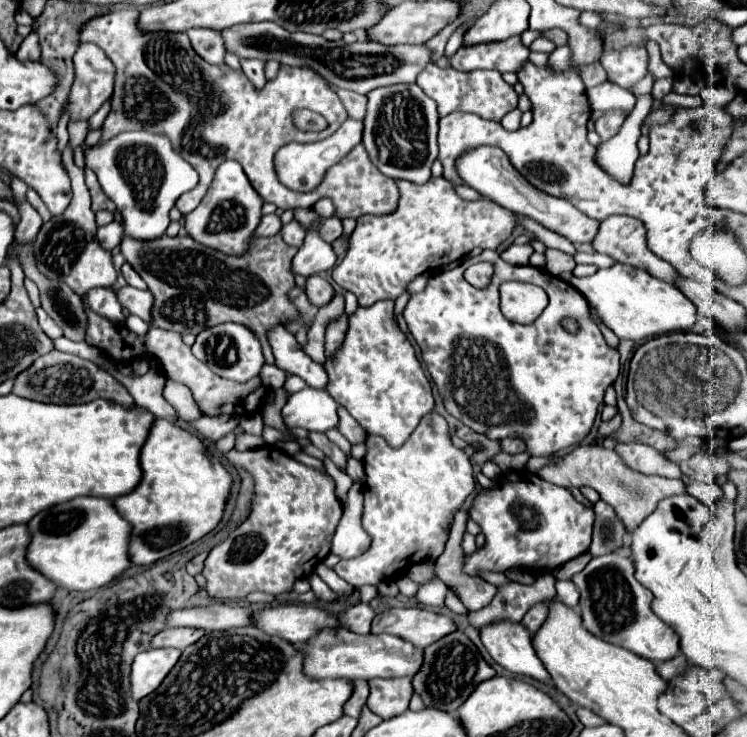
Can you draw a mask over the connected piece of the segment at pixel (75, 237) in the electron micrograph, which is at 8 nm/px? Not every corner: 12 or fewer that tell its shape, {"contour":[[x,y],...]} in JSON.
{"contour":[[70,146],[72,202],[34,240],[38,270],[78,296],[116,282]]}

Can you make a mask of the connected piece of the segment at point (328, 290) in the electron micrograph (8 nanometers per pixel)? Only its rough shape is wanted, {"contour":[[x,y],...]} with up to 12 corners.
{"contour":[[322,276],[306,280],[306,296],[324,306],[332,300],[334,288]]}

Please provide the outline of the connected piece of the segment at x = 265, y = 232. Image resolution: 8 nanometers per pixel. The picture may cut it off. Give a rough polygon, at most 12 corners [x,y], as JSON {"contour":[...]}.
{"contour":[[276,214],[262,218],[256,236],[278,234],[282,222]]}

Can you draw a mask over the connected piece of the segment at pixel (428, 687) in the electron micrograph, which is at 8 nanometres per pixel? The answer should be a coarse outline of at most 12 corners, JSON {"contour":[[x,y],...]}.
{"contour":[[456,630],[424,648],[412,686],[428,708],[456,712],[492,678]]}

